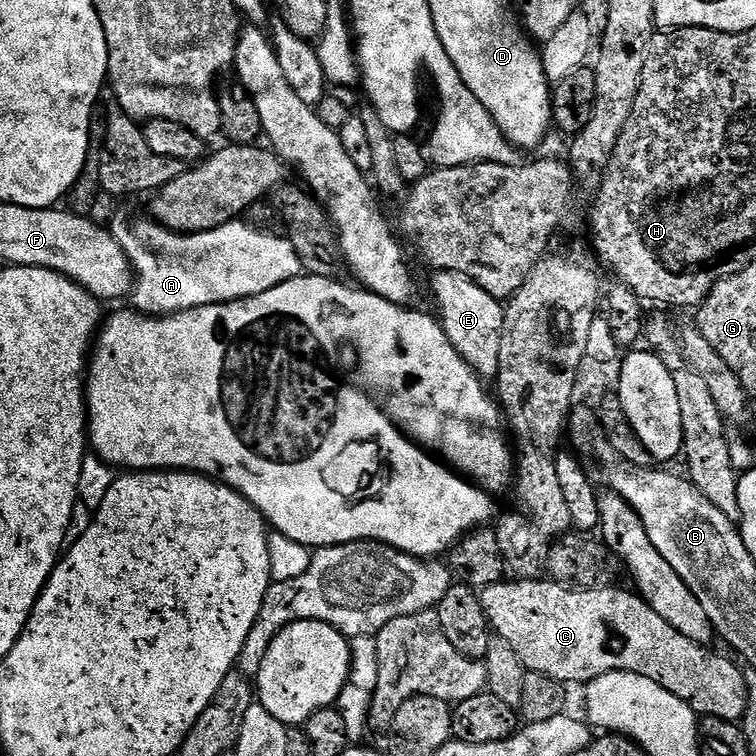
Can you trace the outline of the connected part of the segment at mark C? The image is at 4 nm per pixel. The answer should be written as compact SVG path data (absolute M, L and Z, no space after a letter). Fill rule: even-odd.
M512 578L508 582L486 585L479 589L478 595L491 631L510 642L514 654L518 654L527 671L546 675L565 686L584 686L589 680L611 672L633 672L658 682L658 686L682 698L682 702L696 711L697 717L713 716L733 722L743 721L748 705L744 668L711 652L711 647L686 638L686 634L678 634L678 630L674 630L674 626L670 626L670 622L666 622L666 618L662 618L662 614L653 610L635 591L623 592L620 586L573 588L548 578Z

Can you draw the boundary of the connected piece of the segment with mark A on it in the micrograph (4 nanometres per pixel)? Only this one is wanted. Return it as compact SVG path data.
M118 218L110 224L110 231L132 263L135 280L130 300L136 303L133 304L135 311L146 316L173 316L176 312L188 312L192 308L245 300L266 290L274 290L274 286L292 280L302 272L300 255L296 253L291 239L253 228L247 222L233 222L205 232L171 232L151 218Z

